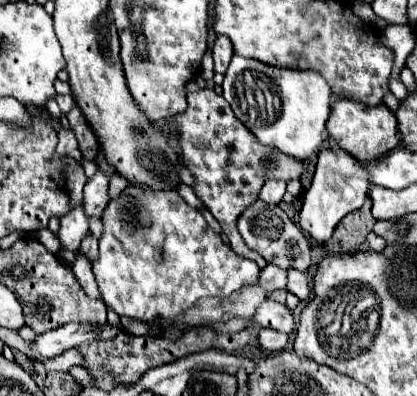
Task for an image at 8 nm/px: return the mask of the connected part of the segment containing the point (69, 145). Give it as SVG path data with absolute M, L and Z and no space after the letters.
M60 130L60 132L58 132L56 156L72 156L72 158L79 163L82 160L82 154L80 154L80 150L78 150L78 142L76 142L72 130Z

